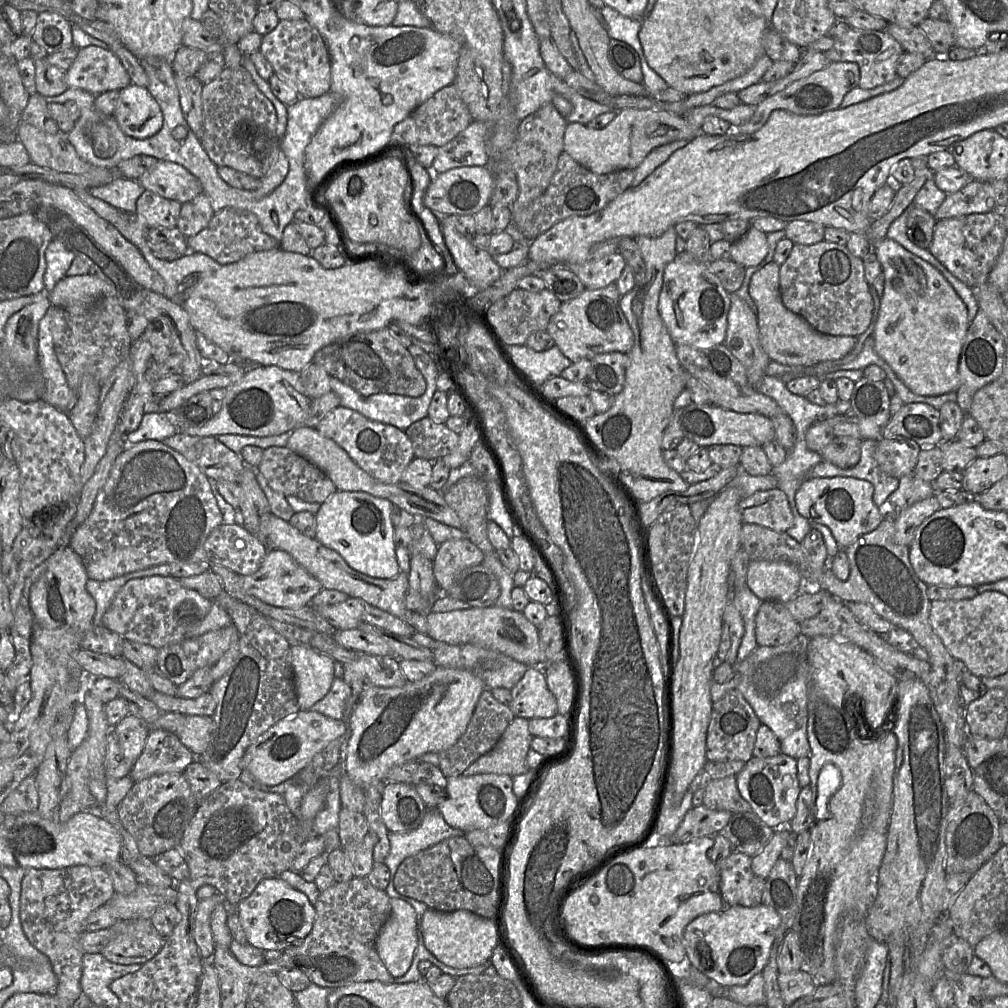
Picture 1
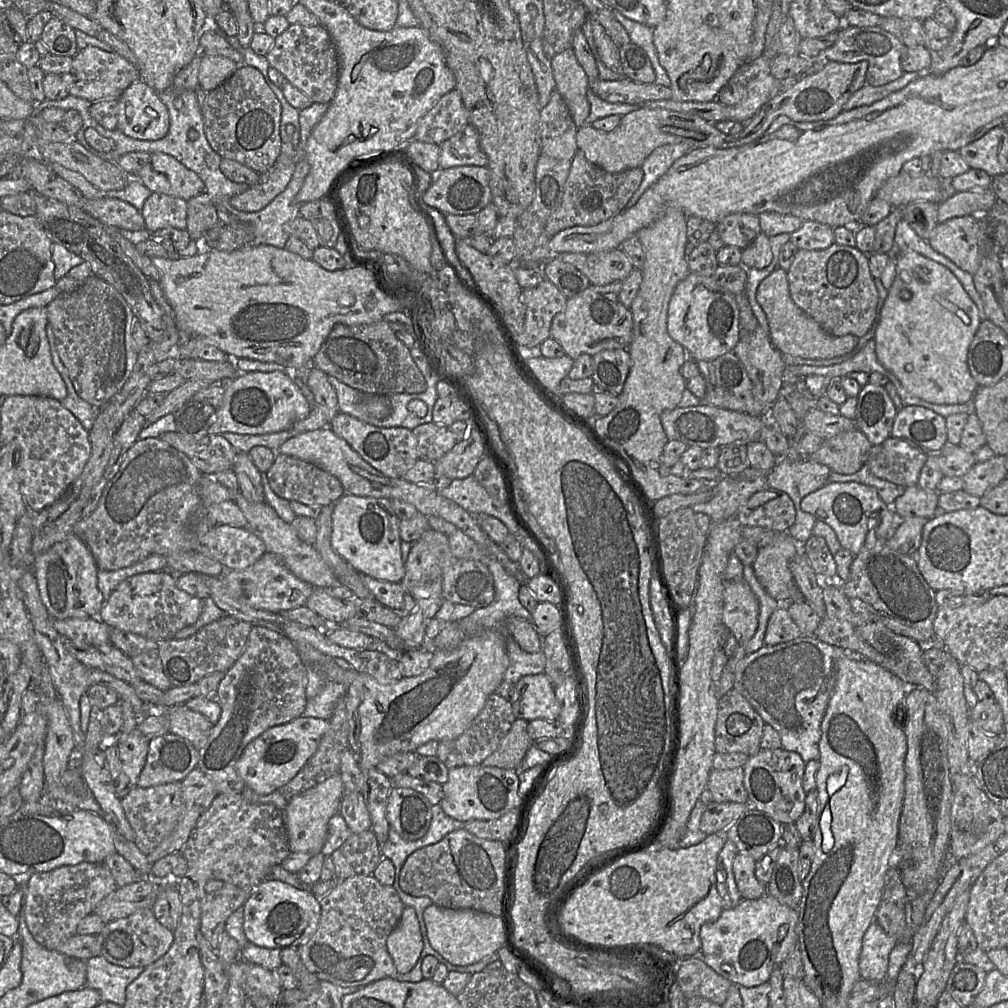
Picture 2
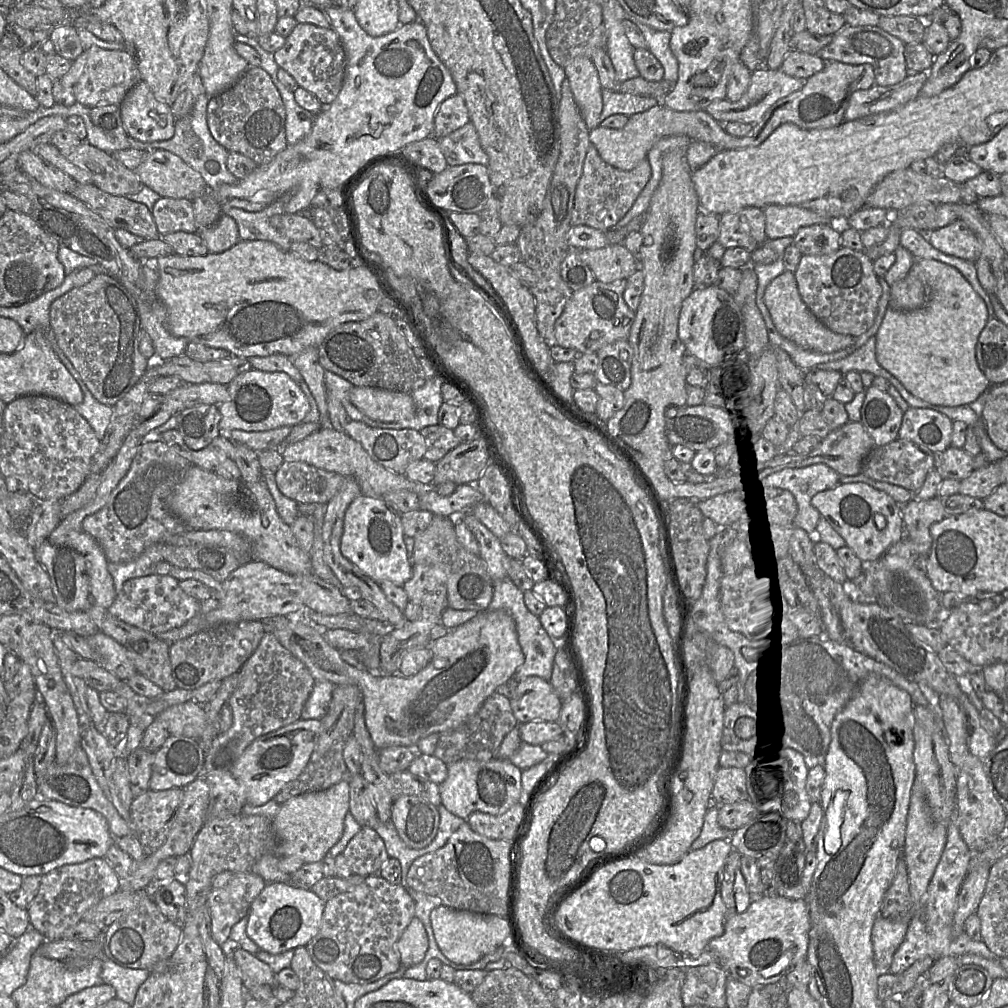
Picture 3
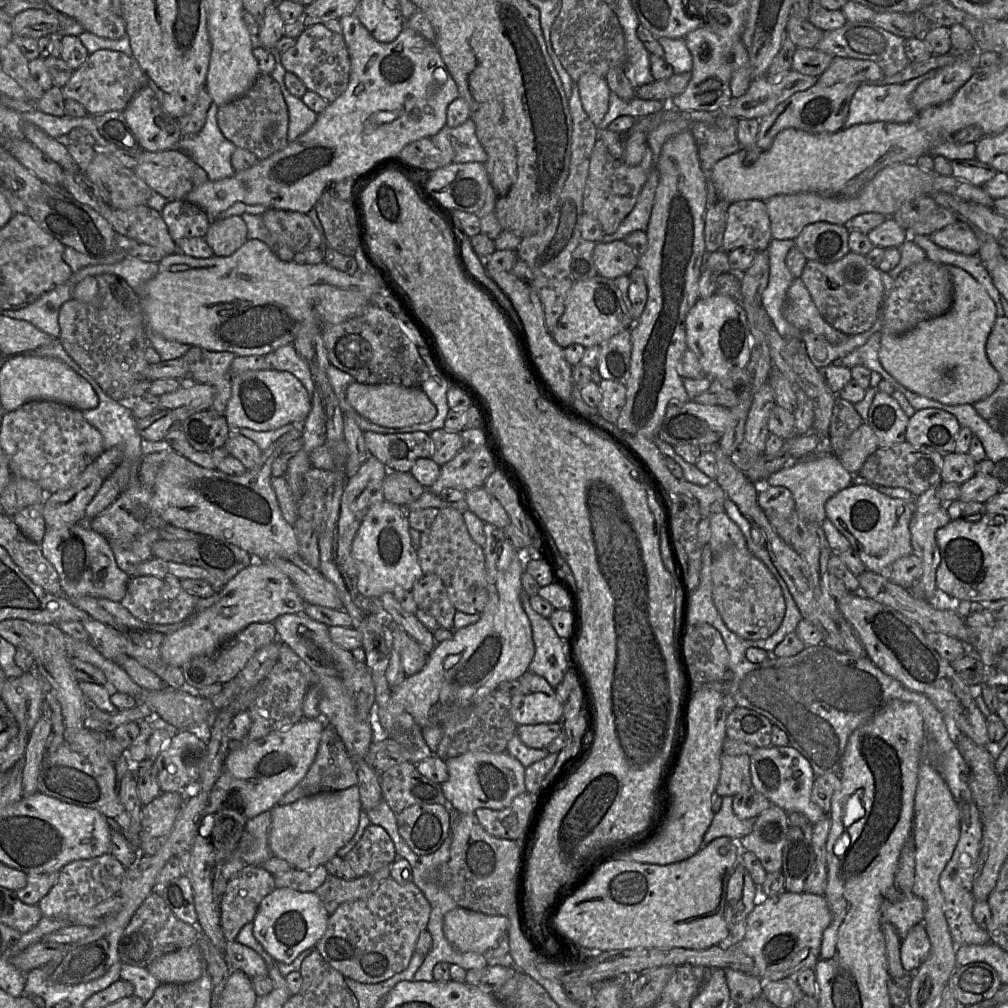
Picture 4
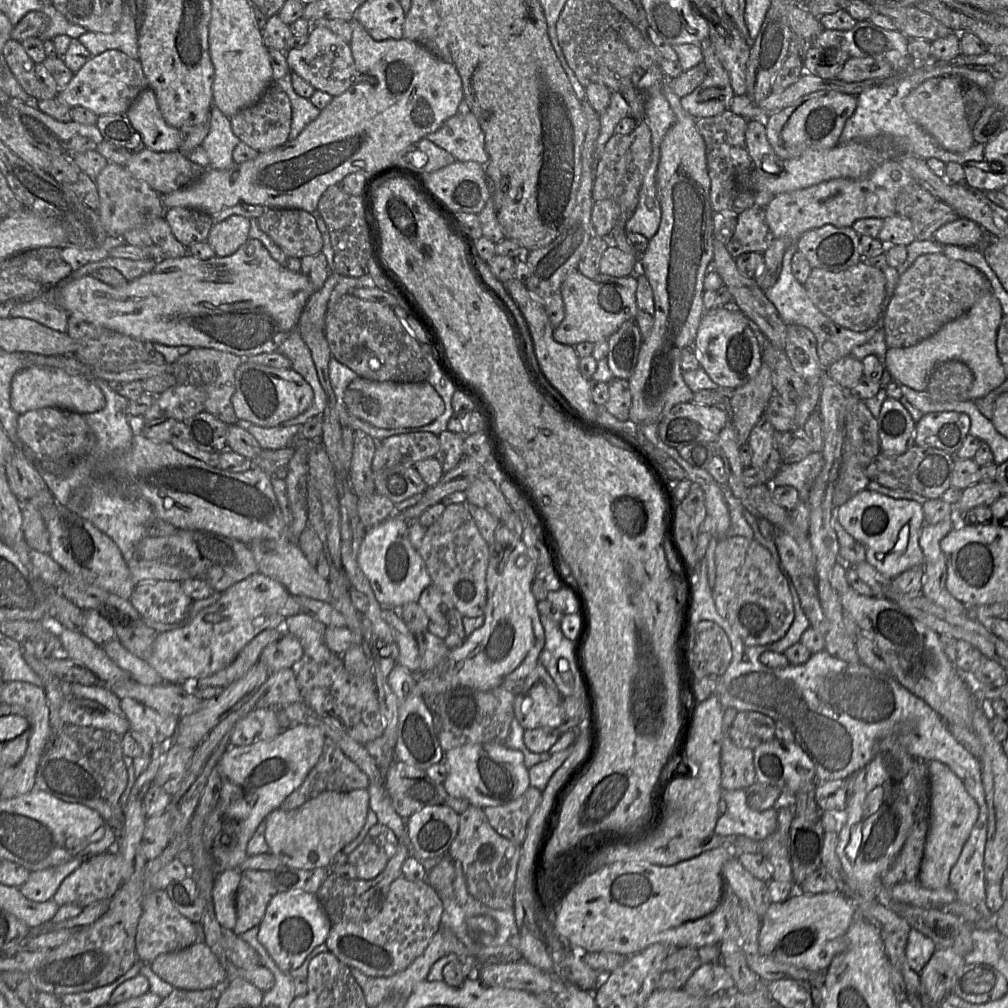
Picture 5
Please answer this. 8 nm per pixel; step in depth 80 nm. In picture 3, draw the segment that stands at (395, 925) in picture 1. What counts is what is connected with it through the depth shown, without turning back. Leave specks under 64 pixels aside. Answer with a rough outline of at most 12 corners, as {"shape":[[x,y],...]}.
{"shape":[[414,917],[397,942],[402,967],[416,966],[428,947]]}

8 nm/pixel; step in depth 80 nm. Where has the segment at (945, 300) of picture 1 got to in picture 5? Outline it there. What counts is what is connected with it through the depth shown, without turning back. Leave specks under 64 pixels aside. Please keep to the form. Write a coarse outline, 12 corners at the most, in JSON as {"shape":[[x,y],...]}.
{"shape":[[993,293],[906,348],[888,348],[896,383],[925,391],[934,367],[966,364],[968,400],[1005,380],[1004,313]]}

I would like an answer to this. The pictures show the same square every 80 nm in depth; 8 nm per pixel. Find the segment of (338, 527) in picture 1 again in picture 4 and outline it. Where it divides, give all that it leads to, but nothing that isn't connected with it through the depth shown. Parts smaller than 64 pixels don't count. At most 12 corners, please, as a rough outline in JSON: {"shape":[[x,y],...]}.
{"shape":[[373,505],[353,539],[357,590],[411,591],[424,575],[408,512]]}

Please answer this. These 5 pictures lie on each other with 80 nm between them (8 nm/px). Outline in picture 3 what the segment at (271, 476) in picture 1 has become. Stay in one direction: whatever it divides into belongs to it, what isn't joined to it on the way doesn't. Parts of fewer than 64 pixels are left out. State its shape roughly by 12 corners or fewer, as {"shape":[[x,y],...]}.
{"shape":[[284,461],[274,473],[297,503],[327,504],[343,475]]}

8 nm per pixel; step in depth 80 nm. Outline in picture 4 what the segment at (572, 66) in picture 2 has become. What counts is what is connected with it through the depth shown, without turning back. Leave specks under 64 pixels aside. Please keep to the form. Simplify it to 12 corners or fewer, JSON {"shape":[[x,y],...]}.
{"shape":[[585,73],[576,82],[582,107],[598,127],[608,109],[604,77]]}

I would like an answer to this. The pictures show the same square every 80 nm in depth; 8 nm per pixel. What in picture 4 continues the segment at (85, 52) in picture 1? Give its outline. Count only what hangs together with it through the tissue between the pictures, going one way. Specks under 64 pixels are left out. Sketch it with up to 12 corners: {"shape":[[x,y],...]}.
{"shape":[[90,53],[60,89],[88,115],[123,111],[146,85],[133,56]]}

